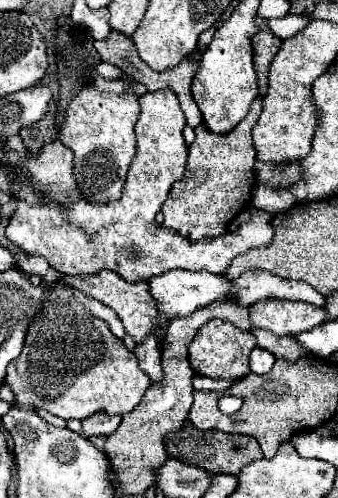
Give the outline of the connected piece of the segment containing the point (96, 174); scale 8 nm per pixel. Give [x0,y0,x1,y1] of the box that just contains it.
[58,88,138,204]

